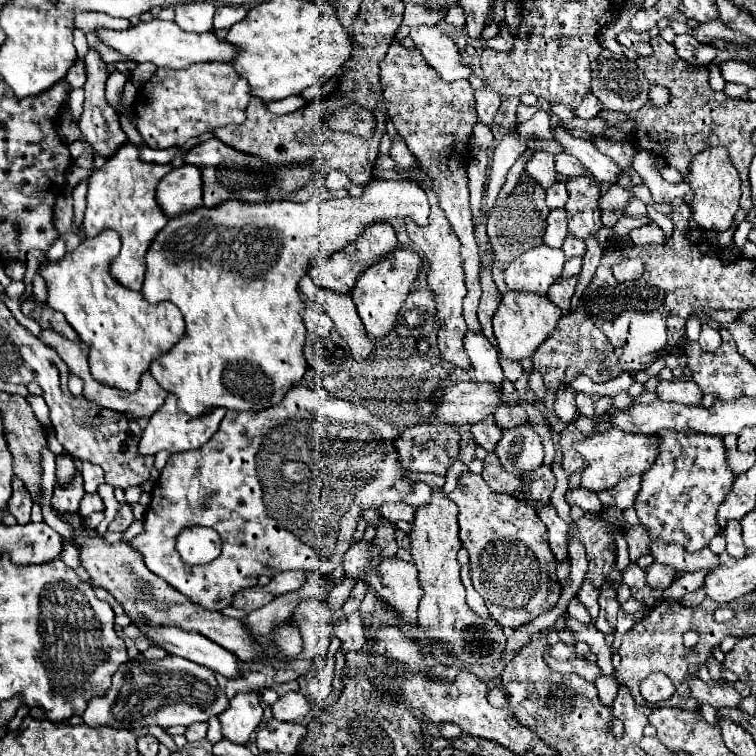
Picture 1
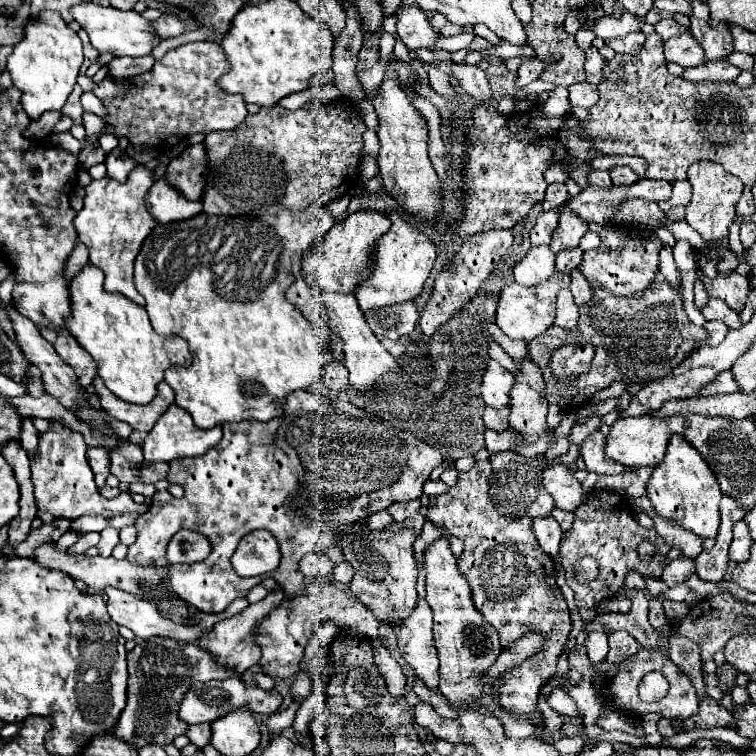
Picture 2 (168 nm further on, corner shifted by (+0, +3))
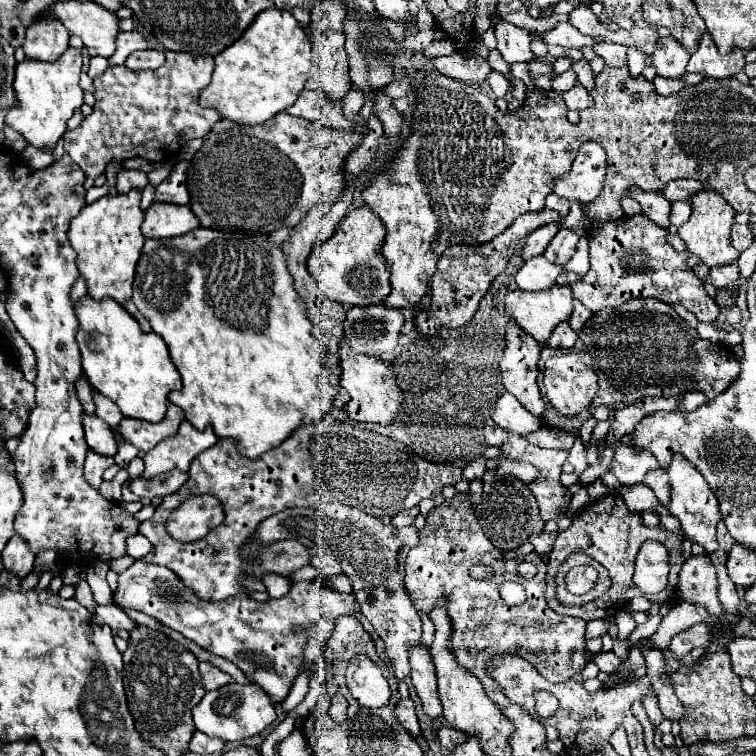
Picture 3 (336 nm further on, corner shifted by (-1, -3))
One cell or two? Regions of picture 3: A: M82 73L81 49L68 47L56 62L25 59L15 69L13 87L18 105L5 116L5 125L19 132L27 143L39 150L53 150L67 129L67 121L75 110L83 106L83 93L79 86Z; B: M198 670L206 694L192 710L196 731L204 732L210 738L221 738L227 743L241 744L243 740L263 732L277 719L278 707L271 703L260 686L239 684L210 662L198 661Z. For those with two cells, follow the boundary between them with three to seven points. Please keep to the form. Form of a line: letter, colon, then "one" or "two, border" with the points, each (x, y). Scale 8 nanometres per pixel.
A: one
B: two, border (233, 681), (219, 687), (206, 693)

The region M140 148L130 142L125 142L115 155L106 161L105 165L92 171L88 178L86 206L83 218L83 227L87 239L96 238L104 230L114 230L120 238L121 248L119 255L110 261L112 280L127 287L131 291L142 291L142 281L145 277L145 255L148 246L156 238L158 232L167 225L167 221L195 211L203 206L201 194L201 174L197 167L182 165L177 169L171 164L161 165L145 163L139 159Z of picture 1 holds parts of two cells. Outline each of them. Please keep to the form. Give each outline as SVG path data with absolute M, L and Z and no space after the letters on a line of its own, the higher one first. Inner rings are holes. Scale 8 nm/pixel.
M125 142L105 165L92 171L88 178L86 206L83 227L87 239L96 238L104 230L114 230L120 238L119 255L110 261L112 280L131 291L142 291L145 277L145 255L148 246L158 232L167 225L168 218L156 202L156 186L167 173L172 171L171 164L145 163L139 159L140 148Z
M186 164L172 168L156 186L155 198L168 220L199 209L203 206L200 170Z

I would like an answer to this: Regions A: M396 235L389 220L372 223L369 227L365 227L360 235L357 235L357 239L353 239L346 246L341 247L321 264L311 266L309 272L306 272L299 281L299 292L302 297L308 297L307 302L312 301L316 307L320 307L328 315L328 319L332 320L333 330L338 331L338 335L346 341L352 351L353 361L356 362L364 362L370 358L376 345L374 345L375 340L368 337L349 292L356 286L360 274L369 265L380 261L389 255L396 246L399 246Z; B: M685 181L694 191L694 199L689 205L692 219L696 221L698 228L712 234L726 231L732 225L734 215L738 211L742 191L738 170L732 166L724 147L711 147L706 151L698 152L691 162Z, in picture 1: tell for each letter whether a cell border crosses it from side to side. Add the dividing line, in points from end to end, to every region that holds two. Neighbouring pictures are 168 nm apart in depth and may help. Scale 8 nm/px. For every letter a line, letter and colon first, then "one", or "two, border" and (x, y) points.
A: two, border (309, 272), (311, 280), (318, 286), (334, 293), (348, 294)
B: one

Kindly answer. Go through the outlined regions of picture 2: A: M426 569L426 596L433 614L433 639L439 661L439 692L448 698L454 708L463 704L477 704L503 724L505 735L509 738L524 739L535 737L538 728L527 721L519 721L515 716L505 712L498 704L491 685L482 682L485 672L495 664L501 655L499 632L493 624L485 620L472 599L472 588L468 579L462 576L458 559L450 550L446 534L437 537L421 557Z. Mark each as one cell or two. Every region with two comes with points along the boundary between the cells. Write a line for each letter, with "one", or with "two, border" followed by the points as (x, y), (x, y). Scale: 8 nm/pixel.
A: one

